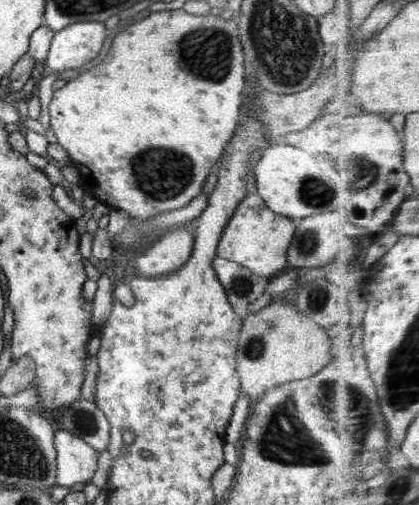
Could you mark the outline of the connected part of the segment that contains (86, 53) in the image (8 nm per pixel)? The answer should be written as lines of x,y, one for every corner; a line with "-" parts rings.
78,22
58,31
46,56
46,67
54,73
82,67
94,59
108,34
100,22

